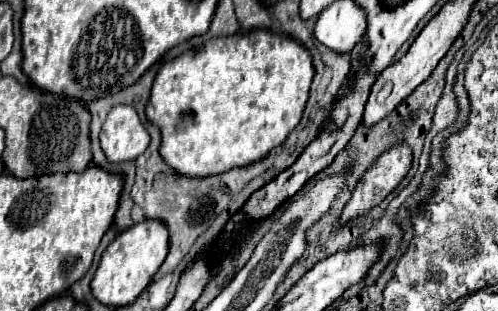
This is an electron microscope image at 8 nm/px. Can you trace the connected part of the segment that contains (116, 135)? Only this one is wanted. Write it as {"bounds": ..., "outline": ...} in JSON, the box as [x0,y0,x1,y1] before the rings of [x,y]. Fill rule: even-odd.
{"bounds":[100,105,150,163],"outline":[[[116,105],[100,133],[102,151],[110,163],[134,161],[150,143],[150,135],[132,107]]]}

